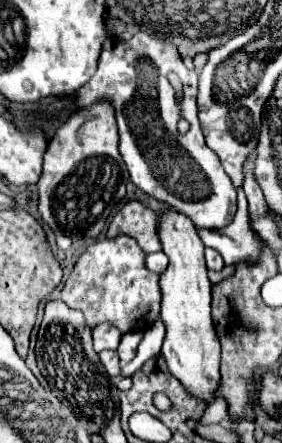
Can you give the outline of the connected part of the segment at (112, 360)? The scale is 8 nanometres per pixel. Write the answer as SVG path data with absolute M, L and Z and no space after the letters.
M100 352L100 360L102 360L106 372L108 372L112 378L118 376L118 372L120 372L120 366L118 366L120 358L118 358L116 352Z

